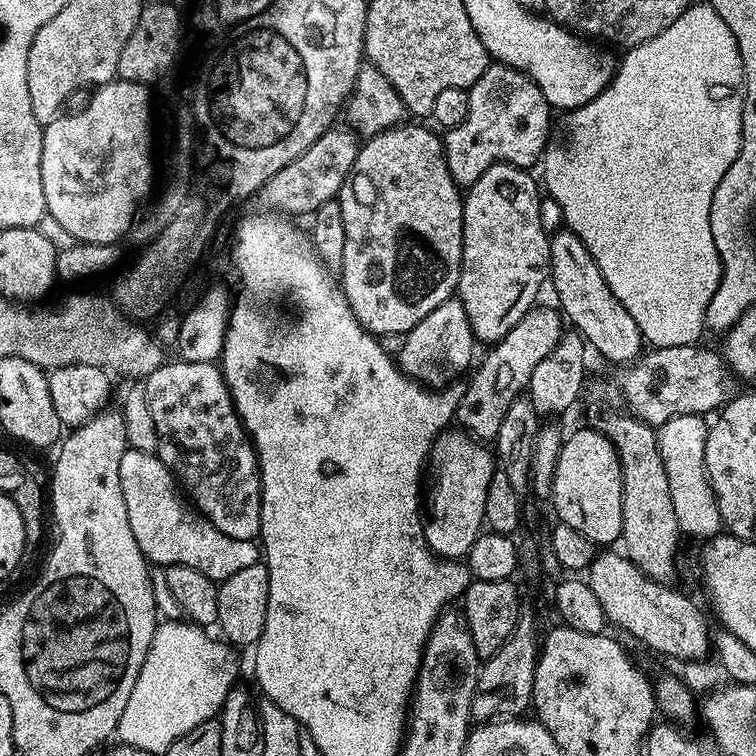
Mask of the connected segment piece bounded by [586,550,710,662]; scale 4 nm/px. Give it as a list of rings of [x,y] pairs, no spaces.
[[[616,550],[601,551],[586,570],[590,590],[598,594],[609,625],[620,624],[622,631],[677,662],[705,659],[710,652],[710,632],[708,636],[708,624],[699,606],[690,597],[675,592],[675,587],[659,584],[642,574],[627,556],[612,551]]]

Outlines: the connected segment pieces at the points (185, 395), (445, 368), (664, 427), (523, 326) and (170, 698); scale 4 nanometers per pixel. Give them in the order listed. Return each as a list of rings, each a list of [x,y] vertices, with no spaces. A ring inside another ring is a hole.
[[[166,362],[146,377],[150,410],[154,413],[154,426],[160,439],[155,455],[176,477],[189,501],[222,534],[239,540],[257,539],[261,528],[260,460],[252,437],[245,432],[244,423],[236,412],[224,373],[216,364],[175,363]]]
[[[458,298],[442,302],[438,310],[430,310],[418,326],[406,333],[402,350],[398,353],[400,368],[410,379],[433,390],[455,384],[461,379],[464,371],[469,371],[468,363],[472,360],[472,347],[478,341],[472,335],[470,318],[466,318],[466,310]]]
[[[675,416],[659,425],[656,437],[658,450],[662,450],[662,466],[666,466],[666,479],[670,481],[670,499],[674,501],[674,514],[685,537],[711,538],[722,532],[722,521],[716,495],[706,474],[706,438],[709,421],[704,416]]]
[[[533,306],[522,318],[522,322],[518,322],[518,326],[506,334],[506,338],[502,338],[487,351],[488,357],[480,369],[471,373],[472,381],[467,381],[464,396],[456,408],[455,419],[458,424],[460,420],[459,427],[463,431],[481,442],[495,441],[498,426],[502,426],[502,418],[506,418],[512,403],[527,389],[530,374],[534,374],[534,366],[538,366],[538,362],[542,362],[542,358],[546,358],[554,346],[558,346],[566,331],[565,321],[555,307],[540,307]]]
[[[168,620],[165,624],[164,621],[157,623],[154,638],[150,642],[150,650],[138,674],[138,682],[134,682],[134,690],[130,690],[130,702],[126,702],[126,710],[122,710],[118,729],[118,736],[121,736],[119,739],[130,747],[146,750],[149,754],[167,753],[168,747],[178,742],[182,734],[190,734],[194,726],[213,719],[224,707],[224,699],[237,683],[236,675],[240,672],[240,664],[232,653],[235,651],[227,643],[207,636],[204,633],[207,631],[203,627],[180,620]]]

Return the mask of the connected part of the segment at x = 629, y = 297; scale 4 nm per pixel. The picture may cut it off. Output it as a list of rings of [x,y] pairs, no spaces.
[[[692,2],[692,3],[689,3],[689,6],[688,6],[688,9],[686,9],[686,10],[685,10],[685,11],[684,11],[684,12],[683,12],[683,14],[682,14],[682,15],[681,15],[681,16],[679,16],[679,17],[678,17],[678,18],[674,18],[674,22],[670,22],[670,26],[666,26],[666,30],[662,30],[662,34],[658,34],[658,35],[657,35],[657,36],[655,36],[655,37],[654,37],[654,38],[650,38],[650,39],[649,39],[649,40],[647,40],[647,41],[646,41],[646,42],[642,42],[642,43],[641,43],[641,44],[633,44],[633,45],[631,45],[631,47],[629,47],[629,48],[628,48],[628,49],[627,49],[627,51],[625,51],[625,52],[628,52],[628,53],[626,53],[626,54],[625,54],[625,56],[624,56],[624,57],[622,57],[622,58],[621,58],[621,57],[619,57],[619,60],[618,60],[618,63],[617,63],[617,65],[616,65],[616,71],[615,71],[615,72],[613,72],[613,74],[612,74],[612,80],[611,80],[611,82],[609,82],[609,83],[608,83],[608,84],[607,84],[607,85],[606,85],[606,87],[605,87],[605,88],[604,88],[604,89],[603,89],[603,90],[602,90],[602,94],[598,94],[598,98],[594,98],[594,99],[593,99],[593,100],[591,100],[591,101],[590,101],[590,102],[586,102],[586,103],[585,103],[585,104],[583,104],[583,105],[582,105],[582,107],[581,107],[581,108],[574,108],[574,109],[571,109],[571,111],[569,111],[569,112],[568,112],[568,113],[567,113],[567,116],[568,116],[568,133],[566,133],[566,134],[565,134],[565,136],[564,136],[564,141],[562,141],[562,142],[561,142],[561,144],[556,144],[556,143],[553,143],[553,144],[552,144],[552,145],[551,145],[551,147],[549,147],[549,148],[548,148],[548,149],[547,149],[547,151],[545,151],[545,153],[544,153],[544,155],[543,155],[543,157],[542,157],[542,169],[543,169],[543,168],[544,168],[544,180],[543,180],[543,176],[542,176],[542,188],[543,188],[543,191],[544,191],[544,192],[545,192],[545,193],[547,193],[547,195],[548,195],[548,192],[549,192],[549,194],[550,194],[550,195],[552,195],[552,200],[553,200],[553,202],[554,202],[554,203],[556,203],[556,204],[557,204],[557,206],[558,206],[558,207],[560,207],[560,212],[561,212],[561,214],[562,214],[562,215],[564,215],[564,221],[563,221],[563,223],[564,223],[564,224],[565,224],[565,225],[567,225],[567,227],[569,227],[569,228],[571,228],[571,230],[572,230],[572,232],[573,232],[573,233],[574,233],[574,234],[578,234],[578,238],[582,238],[582,242],[583,242],[583,243],[584,243],[584,245],[585,245],[585,246],[586,246],[586,250],[590,250],[590,254],[591,254],[591,255],[592,255],[592,257],[593,257],[593,258],[594,258],[594,262],[598,262],[598,270],[602,270],[602,278],[603,278],[603,279],[604,279],[604,281],[605,281],[605,282],[607,282],[607,283],[608,283],[608,285],[609,285],[609,286],[610,286],[610,290],[611,290],[611,291],[612,291],[612,293],[613,293],[613,294],[614,294],[614,298],[618,298],[618,302],[622,302],[622,306],[626,306],[626,310],[630,310],[630,318],[634,318],[634,322],[638,322],[638,326],[639,326],[639,327],[640,327],[640,335],[641,335],[641,336],[643,336],[643,337],[644,337],[644,339],[645,339],[645,341],[647,341],[647,343],[648,343],[648,344],[649,344],[649,345],[651,345],[651,347],[652,347],[652,348],[669,348],[669,347],[670,347],[670,346],[686,346],[686,345],[687,345],[687,344],[694,344],[694,343],[697,343],[697,341],[699,341],[699,340],[700,340],[700,339],[701,339],[701,338],[700,338],[700,337],[699,337],[699,336],[700,336],[700,335],[702,335],[702,334],[703,334],[703,335],[705,335],[705,332],[706,332],[706,325],[705,325],[705,322],[704,322],[704,319],[705,319],[705,318],[706,318],[706,310],[707,310],[707,309],[708,309],[708,307],[709,307],[709,306],[710,306],[710,298],[714,298],[714,294],[715,294],[715,293],[716,293],[716,291],[717,291],[717,290],[718,290],[718,286],[719,286],[719,285],[720,285],[720,276],[721,276],[721,275],[723,275],[723,273],[724,273],[724,265],[723,265],[723,264],[721,264],[721,262],[720,262],[720,255],[719,255],[719,254],[718,254],[718,246],[714,246],[714,234],[710,234],[710,206],[711,206],[711,205],[712,205],[712,203],[713,203],[713,202],[714,202],[714,190],[718,190],[718,182],[722,182],[722,178],[723,178],[723,177],[724,177],[724,175],[725,175],[725,174],[726,174],[726,170],[730,170],[730,166],[731,166],[731,165],[732,165],[732,164],[733,164],[733,162],[735,162],[735,161],[736,161],[736,159],[737,159],[737,158],[738,158],[738,154],[739,154],[739,153],[740,153],[740,143],[742,143],[742,142],[743,142],[743,140],[744,140],[744,127],[743,127],[743,126],[742,126],[742,114],[743,114],[743,113],[744,113],[744,63],[743,63],[743,62],[742,62],[742,58],[741,58],[741,57],[740,57],[740,51],[739,51],[739,50],[738,50],[738,42],[737,42],[737,41],[736,41],[736,39],[735,39],[735,38],[734,38],[734,34],[730,34],[730,26],[726,26],[726,22],[722,22],[722,18],[718,18],[718,10],[714,10],[714,9],[713,9],[713,8],[712,8],[712,5],[711,5],[711,3],[708,3],[708,2],[704,2],[704,4],[696,4],[696,2]]]

